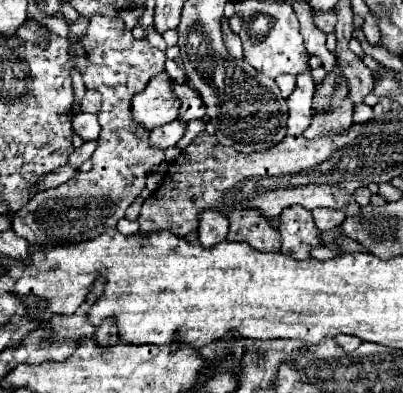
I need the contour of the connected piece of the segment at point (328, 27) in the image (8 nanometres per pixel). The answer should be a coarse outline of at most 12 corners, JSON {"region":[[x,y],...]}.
{"region":[[334,11],[314,13],[316,27],[328,35],[334,31]]}

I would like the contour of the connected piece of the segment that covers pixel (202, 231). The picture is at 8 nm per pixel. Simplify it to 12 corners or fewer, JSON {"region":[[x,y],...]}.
{"region":[[214,209],[200,215],[198,241],[202,247],[222,243],[228,219]]}

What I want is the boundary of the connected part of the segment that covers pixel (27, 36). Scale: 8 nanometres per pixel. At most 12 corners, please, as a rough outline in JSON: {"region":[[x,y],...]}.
{"region":[[28,21],[18,29],[22,41],[46,45],[38,21]]}

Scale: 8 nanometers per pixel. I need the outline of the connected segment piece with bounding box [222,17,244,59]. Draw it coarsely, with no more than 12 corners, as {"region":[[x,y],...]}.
{"region":[[222,17],[222,37],[230,57],[244,59],[242,41]]}

